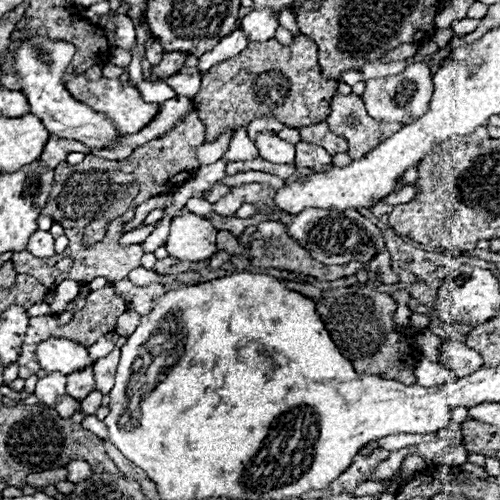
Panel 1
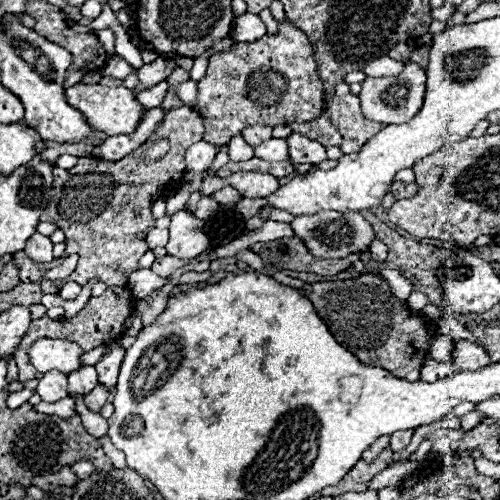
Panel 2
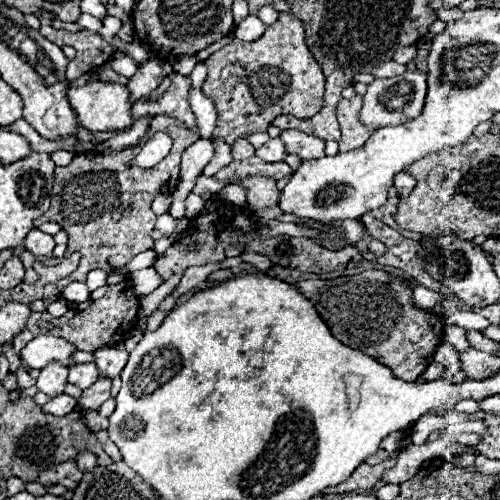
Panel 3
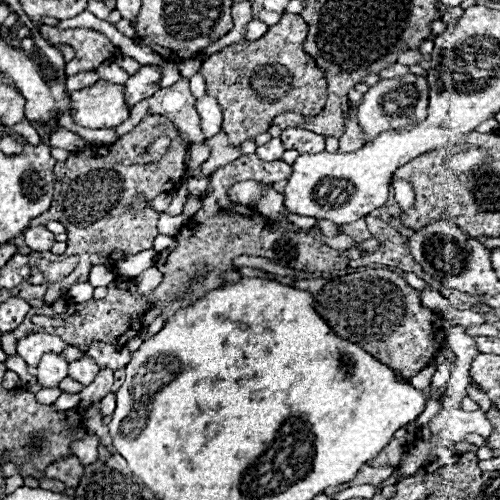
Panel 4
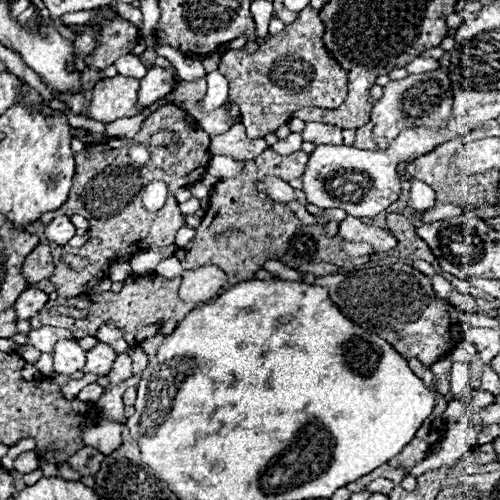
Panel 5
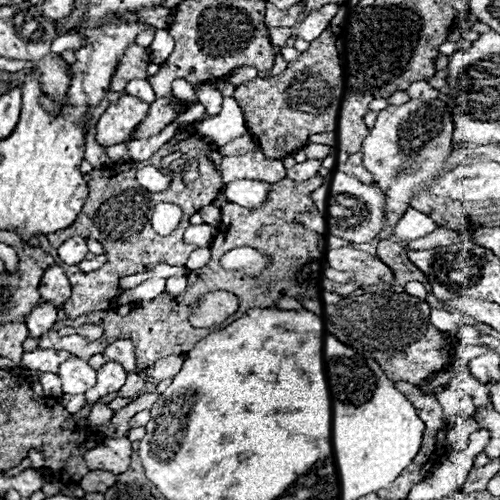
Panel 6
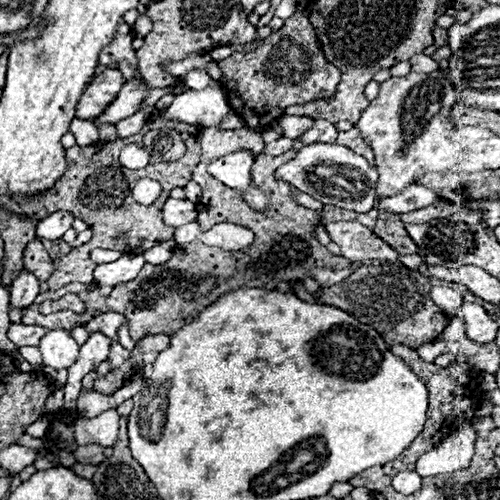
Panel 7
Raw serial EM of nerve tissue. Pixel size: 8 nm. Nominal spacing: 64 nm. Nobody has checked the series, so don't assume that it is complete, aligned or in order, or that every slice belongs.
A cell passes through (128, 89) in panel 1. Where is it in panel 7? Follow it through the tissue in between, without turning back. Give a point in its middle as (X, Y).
(102, 90)

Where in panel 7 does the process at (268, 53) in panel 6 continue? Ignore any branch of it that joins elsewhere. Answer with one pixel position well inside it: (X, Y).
(199, 10)

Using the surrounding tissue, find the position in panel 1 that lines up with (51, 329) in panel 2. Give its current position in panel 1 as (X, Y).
(51, 324)

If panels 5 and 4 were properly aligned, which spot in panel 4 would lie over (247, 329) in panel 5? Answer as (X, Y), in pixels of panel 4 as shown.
(229, 334)

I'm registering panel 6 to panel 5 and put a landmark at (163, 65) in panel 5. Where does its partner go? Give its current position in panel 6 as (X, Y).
(174, 89)

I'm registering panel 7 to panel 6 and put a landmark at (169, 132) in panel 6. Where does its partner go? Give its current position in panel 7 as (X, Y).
(149, 109)

